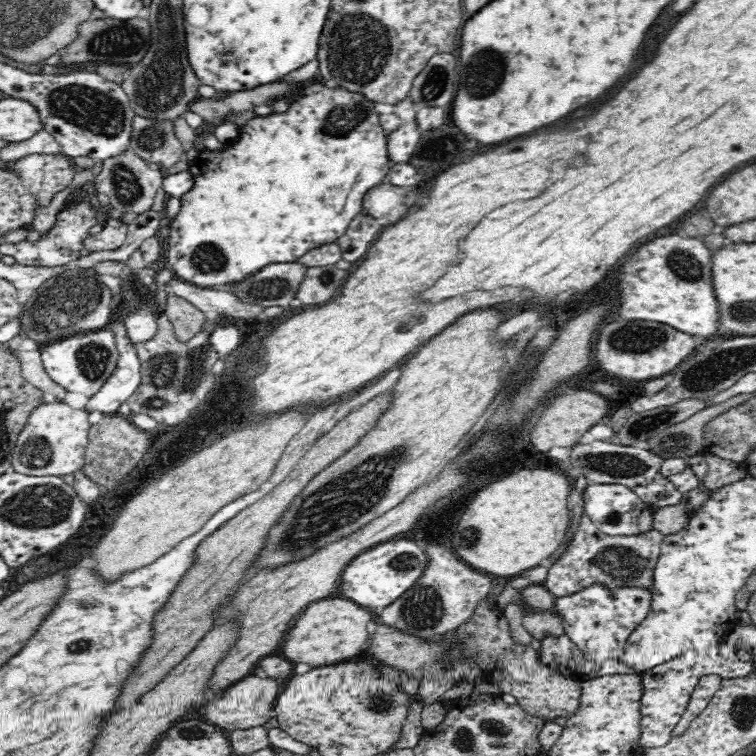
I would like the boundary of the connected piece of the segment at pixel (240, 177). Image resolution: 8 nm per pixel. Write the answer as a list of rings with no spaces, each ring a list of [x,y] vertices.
[[[312,84],[308,88],[302,88],[302,96],[296,98],[296,102],[290,104],[290,110],[284,114],[272,114],[264,118],[250,120],[242,130],[238,140],[234,139],[222,151],[210,151],[205,147],[198,152],[198,155],[190,162],[188,171],[194,177],[194,186],[180,198],[180,212],[171,218],[169,225],[170,236],[168,238],[167,265],[172,268],[175,278],[194,284],[199,288],[212,289],[224,287],[228,284],[241,282],[254,272],[262,270],[264,266],[272,263],[296,262],[300,256],[304,256],[308,250],[334,242],[340,238],[346,230],[350,220],[358,216],[362,210],[362,196],[376,184],[380,184],[388,170],[390,170],[390,159],[387,151],[387,135],[383,131],[379,114],[374,109],[374,104],[364,101],[354,101],[353,93],[344,88],[328,88],[324,84]]]

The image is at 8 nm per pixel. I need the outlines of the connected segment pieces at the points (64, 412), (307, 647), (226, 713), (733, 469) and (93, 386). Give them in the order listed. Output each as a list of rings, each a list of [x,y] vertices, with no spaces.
[[[47,398],[44,404],[38,404],[28,416],[28,422],[17,436],[16,446],[11,456],[11,466],[16,472],[28,476],[73,475],[85,464],[85,452],[89,439],[89,412],[74,409],[63,400]]]
[[[328,598],[310,604],[310,608],[300,614],[296,624],[286,634],[282,654],[293,664],[306,662],[311,668],[334,664],[360,654],[368,646],[368,624],[372,622],[372,614],[344,598]]]
[[[255,674],[247,675],[228,686],[212,700],[205,702],[204,716],[210,723],[227,733],[263,726],[275,716],[273,712],[276,700],[281,692],[280,681],[273,678],[258,678]]]
[[[709,453],[705,455],[705,460],[708,463],[708,472],[704,476],[704,487],[711,491],[746,478],[747,472],[741,467],[741,463]]]
[[[108,326],[96,332],[82,332],[64,340],[42,344],[39,346],[39,351],[43,367],[56,384],[63,386],[67,392],[80,392],[88,397],[102,388],[104,382],[114,372],[120,357],[115,334]]]

